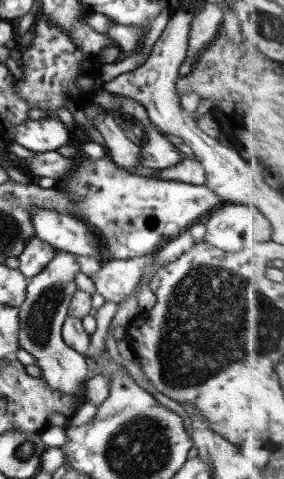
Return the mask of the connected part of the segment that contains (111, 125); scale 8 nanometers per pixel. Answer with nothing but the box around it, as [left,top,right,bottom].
[93,109,140,166]

